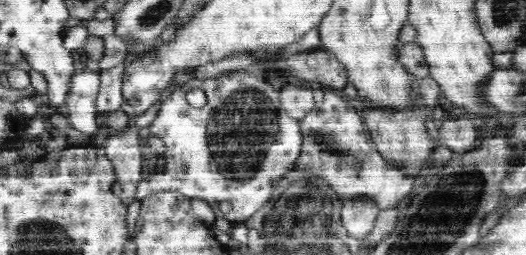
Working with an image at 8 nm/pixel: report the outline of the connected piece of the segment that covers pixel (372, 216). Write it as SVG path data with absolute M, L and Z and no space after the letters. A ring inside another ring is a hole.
M373 200L345 201L341 215L343 215L343 223L345 223L349 235L357 237L357 239L365 239L369 235L369 231L375 227L381 210L373 203Z

